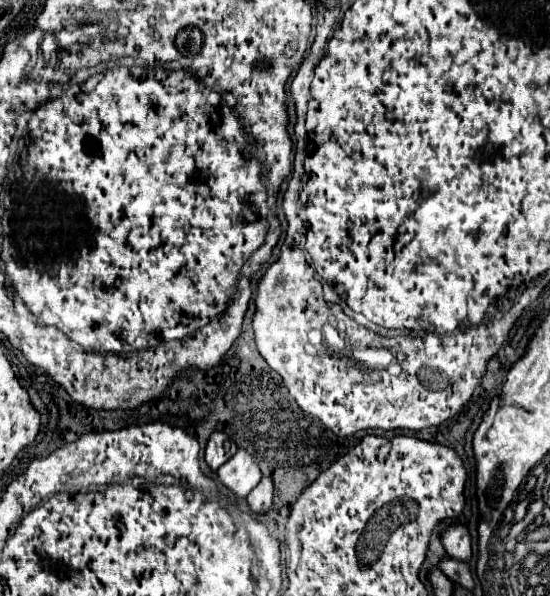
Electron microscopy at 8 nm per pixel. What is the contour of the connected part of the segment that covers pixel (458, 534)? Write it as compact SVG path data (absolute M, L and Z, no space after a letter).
M454 523L448 525L442 533L440 533L440 541L446 549L446 553L458 561L468 561L472 551L470 551L470 535L464 523Z

